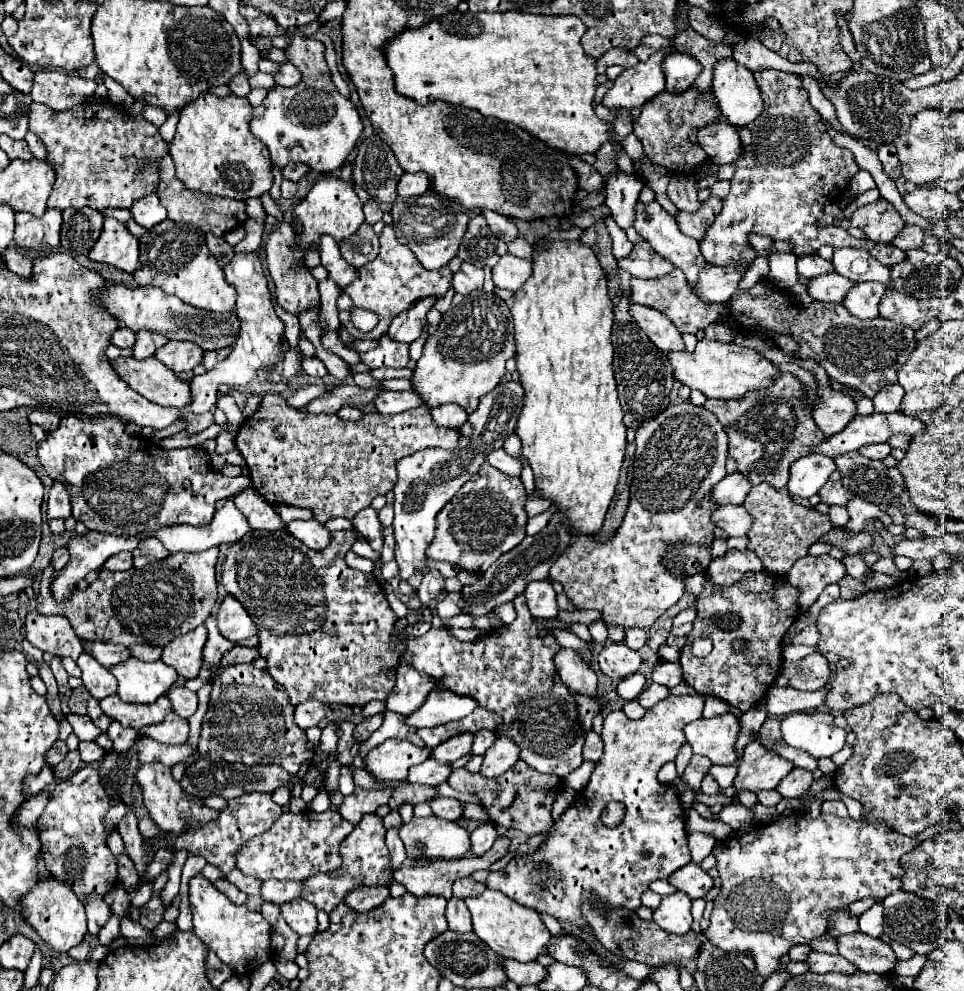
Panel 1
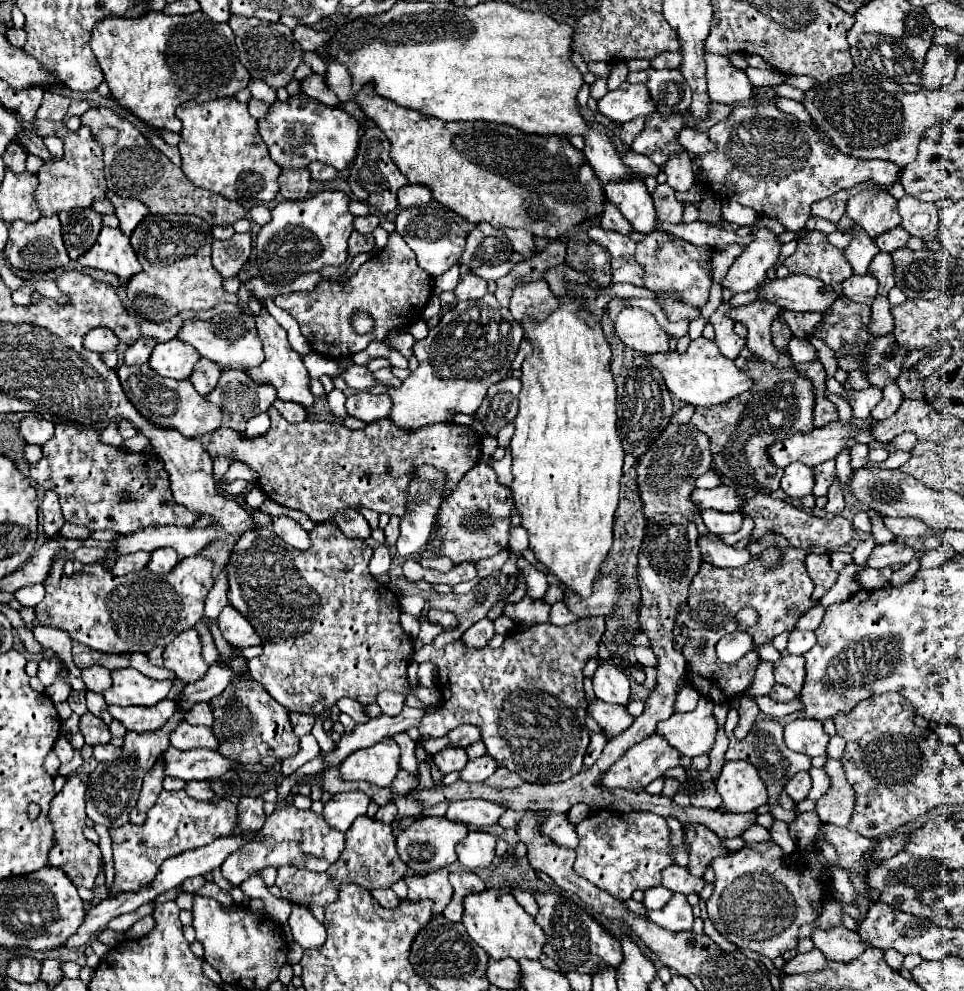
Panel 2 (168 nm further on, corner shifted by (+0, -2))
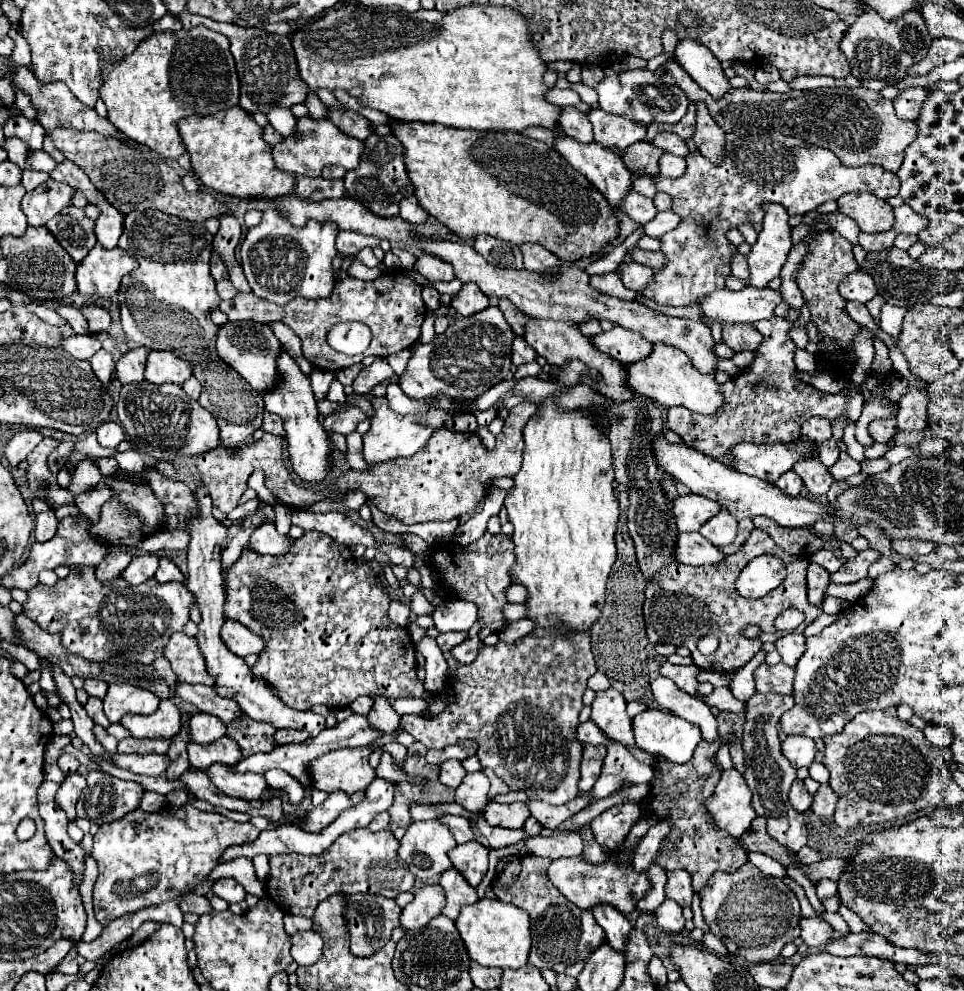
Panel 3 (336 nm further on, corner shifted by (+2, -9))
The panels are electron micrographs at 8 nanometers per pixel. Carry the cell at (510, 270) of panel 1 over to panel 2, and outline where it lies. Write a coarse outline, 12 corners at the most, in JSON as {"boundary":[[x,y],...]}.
{"boundary":[[517,280],[509,310],[541,322],[555,310],[547,282]]}

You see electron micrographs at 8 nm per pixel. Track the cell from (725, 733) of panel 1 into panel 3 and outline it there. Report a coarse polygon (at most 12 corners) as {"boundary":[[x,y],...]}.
{"boundary":[[673,713],[635,715],[637,747],[689,761],[701,729]]}

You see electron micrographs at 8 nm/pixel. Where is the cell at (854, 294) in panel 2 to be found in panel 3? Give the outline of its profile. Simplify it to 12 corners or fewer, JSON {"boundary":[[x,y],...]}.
{"boundary":[[863,271],[841,279],[847,301],[867,303],[877,295],[873,279]]}

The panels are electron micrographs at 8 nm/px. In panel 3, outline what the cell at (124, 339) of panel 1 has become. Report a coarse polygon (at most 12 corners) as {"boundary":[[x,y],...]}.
{"boundary":[[71,335],[61,347],[77,359],[101,349],[95,337]]}

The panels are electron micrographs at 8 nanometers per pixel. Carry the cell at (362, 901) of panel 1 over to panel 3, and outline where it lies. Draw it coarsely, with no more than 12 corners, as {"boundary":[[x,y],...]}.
{"boundary":[[369,893],[347,895],[351,953],[371,957],[391,939],[401,907]]}

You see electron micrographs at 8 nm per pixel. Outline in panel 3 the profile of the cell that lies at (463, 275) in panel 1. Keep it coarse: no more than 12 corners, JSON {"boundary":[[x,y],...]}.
{"boundary":[[463,283],[451,307],[463,315],[475,315],[489,307],[489,299],[477,285]]}

